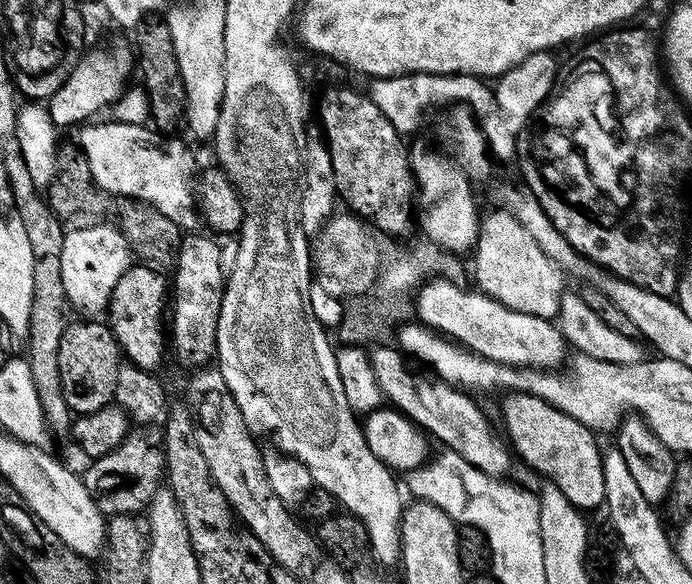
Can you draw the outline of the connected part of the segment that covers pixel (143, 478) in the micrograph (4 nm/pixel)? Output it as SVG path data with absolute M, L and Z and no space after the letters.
M150 430L129 431L124 437L123 442L114 450L110 450L110 454L102 454L95 457L91 461L92 464L85 472L82 472L82 479L86 490L90 494L90 498L98 505L100 511L105 517L109 516L131 516L140 514L147 509L152 495L156 493L157 488L161 487L162 477L165 475L164 467L164 450L161 444L162 436L159 431L146 432Z

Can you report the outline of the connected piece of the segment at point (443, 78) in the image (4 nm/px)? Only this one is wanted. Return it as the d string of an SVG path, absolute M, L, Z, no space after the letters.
M415 72L408 75L375 77L369 84L371 86L368 95L371 101L404 136L410 136L410 133L416 131L422 122L424 111L436 105L444 108L453 104L465 104L478 116L482 115L484 110L485 81L474 75L434 75Z

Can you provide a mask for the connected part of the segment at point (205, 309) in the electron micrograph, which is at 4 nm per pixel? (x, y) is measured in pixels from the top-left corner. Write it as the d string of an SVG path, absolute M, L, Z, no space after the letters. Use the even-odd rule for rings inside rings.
M188 234L181 239L180 251L176 253L174 257L174 265L176 264L176 288L174 284L174 296L176 292L176 305L171 305L170 316L172 312L172 342L170 338L170 344L176 347L176 356L184 364L194 364L193 366L204 366L209 363L215 357L216 354L216 327L218 326L218 314L220 313L220 303L222 302L222 294L224 293L224 282L226 279L226 256L220 253L220 248L211 240L213 237L208 236L192 236L196 234Z

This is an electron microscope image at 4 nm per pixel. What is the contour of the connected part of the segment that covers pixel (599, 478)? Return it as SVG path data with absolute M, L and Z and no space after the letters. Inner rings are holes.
M513 391L504 400L504 428L508 431L511 447L515 455L520 455L530 467L536 472L541 472L540 476L545 480L552 480L557 484L558 489L570 500L579 510L586 508L600 508L604 501L603 486L603 455L602 448L596 445L597 437L593 429L587 428L582 422L578 422L574 417L567 416L565 412L552 407L548 401L541 396L531 396L529 392Z

